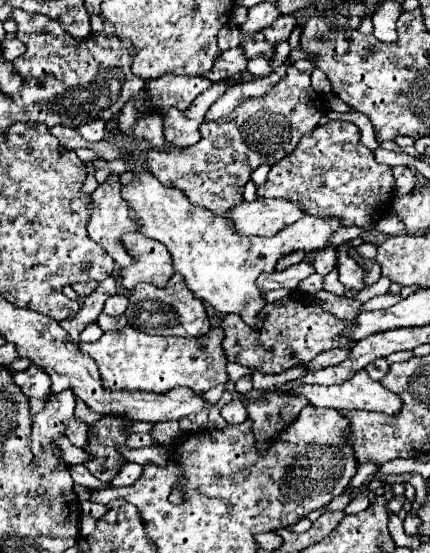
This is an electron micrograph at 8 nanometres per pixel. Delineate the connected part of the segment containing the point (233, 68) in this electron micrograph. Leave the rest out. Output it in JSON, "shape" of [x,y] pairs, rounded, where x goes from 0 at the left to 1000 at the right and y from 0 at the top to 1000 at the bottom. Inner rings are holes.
{"shape":[[[560,83],[537,87],[528,94],[519,94],[505,112],[500,123],[491,123],[491,130],[477,141],[491,141],[495,148],[519,148],[519,141],[537,141],[547,134],[565,134],[560,148],[584,148],[584,137],[574,137],[574,112],[579,105],[570,101],[570,90]]]}

